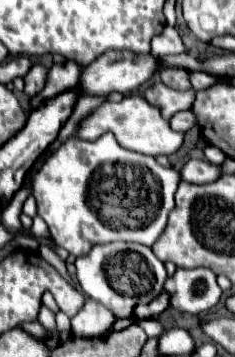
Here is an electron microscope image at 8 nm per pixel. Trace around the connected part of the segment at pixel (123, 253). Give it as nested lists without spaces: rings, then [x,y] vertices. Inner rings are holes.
[[[105,243],[105,245],[93,245],[93,249],[75,261],[77,267],[77,279],[83,289],[83,293],[101,305],[105,305],[109,311],[113,311],[119,319],[133,317],[133,309],[139,303],[147,303],[155,295],[163,291],[163,281],[167,277],[165,265],[155,257],[151,247],[141,243]],[[137,289],[141,289],[137,293]],[[147,289],[147,291],[143,291]],[[153,289],[153,291],[149,291]]]

